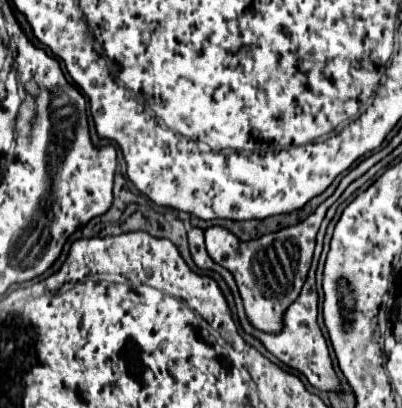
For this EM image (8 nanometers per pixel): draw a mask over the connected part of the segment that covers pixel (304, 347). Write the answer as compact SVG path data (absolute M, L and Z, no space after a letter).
M310 270L308 278L306 278L306 284L300 292L300 296L296 298L296 302L292 302L288 306L288 310L284 312L284 326L280 328L280 332L276 334L264 334L262 330L254 330L250 326L250 322L246 320L246 312L244 312L244 318L240 318L240 324L244 322L246 330L254 336L258 336L264 346L284 364L288 364L290 368L296 368L298 372L302 372L310 384L318 390L340 390L340 382L338 382L338 376L332 368L332 360L330 360L330 354L328 354L328 346L326 346L326 340L322 336L322 330L318 325L318 294L316 294L316 284L314 284L314 270Z

